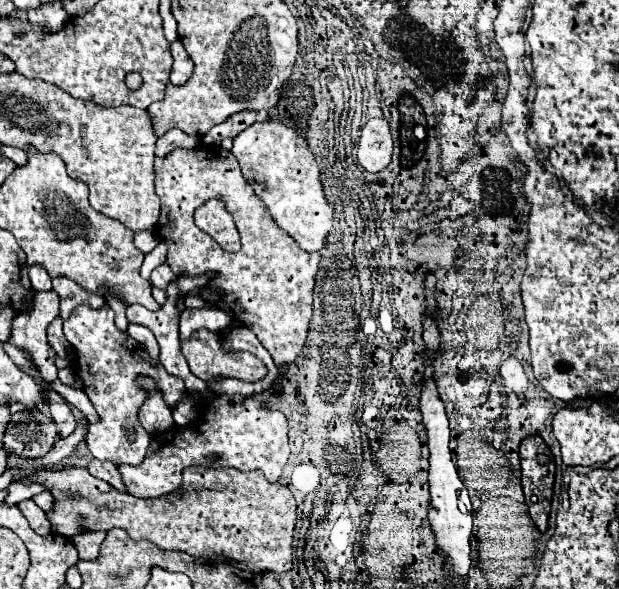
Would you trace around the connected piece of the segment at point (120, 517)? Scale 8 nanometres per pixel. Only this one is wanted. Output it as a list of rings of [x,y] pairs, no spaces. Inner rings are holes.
[[[69,466],[69,468],[63,468],[63,470],[37,470],[33,472],[31,476],[21,476],[19,478],[21,482],[25,484],[41,484],[47,488],[47,492],[51,492],[53,496],[53,508],[47,512],[47,518],[51,522],[51,530],[55,534],[61,534],[65,538],[73,538],[75,534],[79,534],[81,530],[109,530],[109,528],[123,528],[127,530],[127,534],[133,538],[133,540],[151,540],[153,544],[157,544],[159,548],[163,550],[181,550],[181,552],[187,552],[191,556],[197,556],[197,558],[205,558],[205,560],[213,560],[213,562],[225,562],[225,564],[235,564],[235,566],[241,566],[241,568],[249,568],[251,572],[289,572],[293,568],[293,530],[295,530],[295,524],[297,524],[297,502],[291,494],[291,490],[287,486],[281,486],[279,482],[269,482],[265,480],[265,476],[261,472],[241,472],[237,468],[205,468],[205,466],[189,466],[185,468],[183,472],[183,484],[181,488],[177,488],[177,492],[171,492],[171,494],[165,494],[161,498],[135,498],[135,496],[129,496],[125,492],[119,492],[115,490],[111,484],[99,480],[99,478],[93,478],[87,468],[81,468],[81,466]]]

